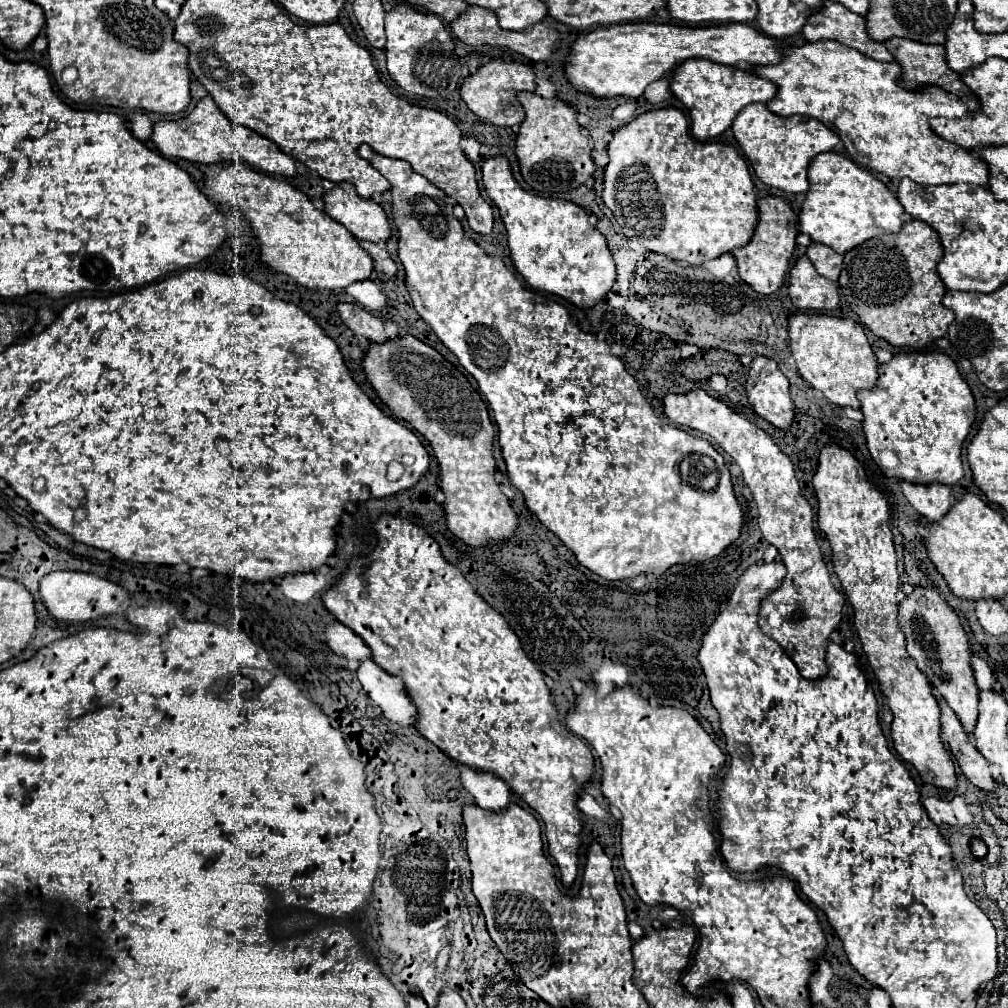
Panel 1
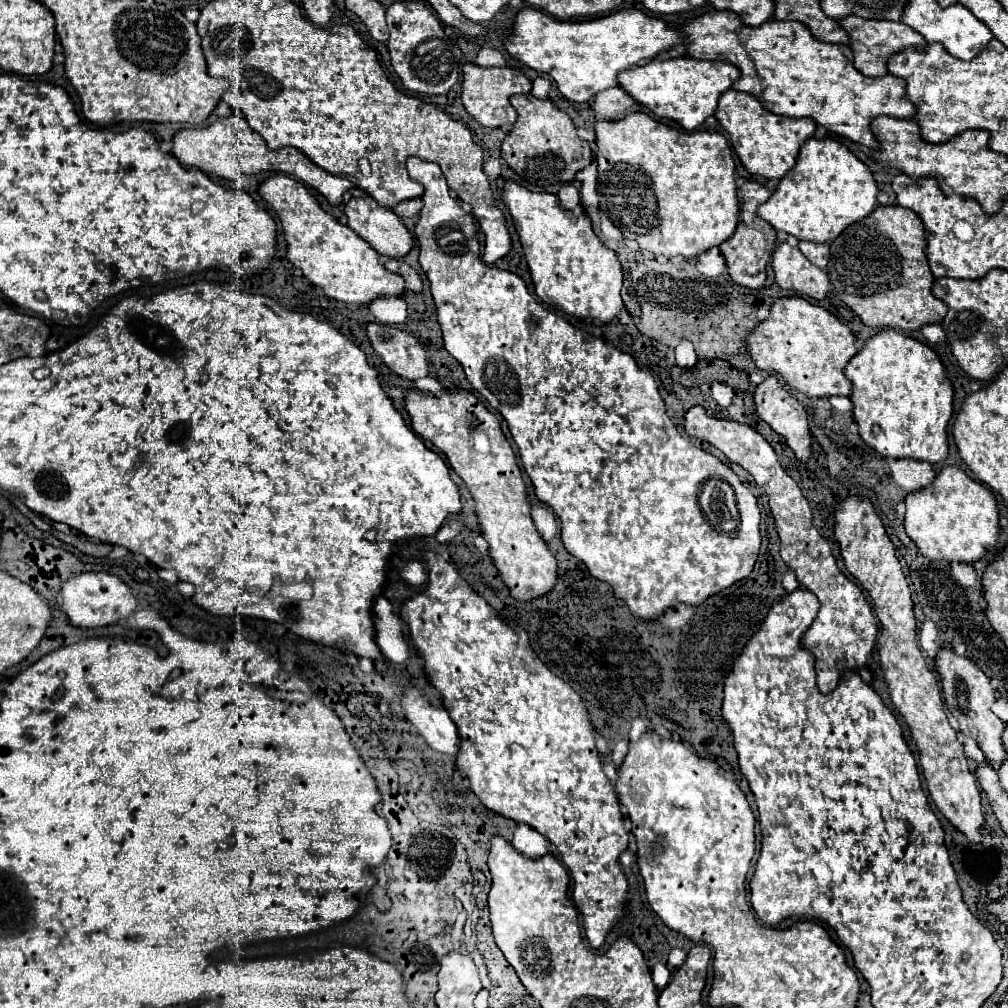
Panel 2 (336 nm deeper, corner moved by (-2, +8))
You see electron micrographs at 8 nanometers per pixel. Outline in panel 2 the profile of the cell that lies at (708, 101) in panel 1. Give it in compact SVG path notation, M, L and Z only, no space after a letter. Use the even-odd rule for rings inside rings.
M669 58L653 60L645 66L635 66L619 74L619 86L627 90L637 102L647 106L659 118L671 118L679 122L685 130L693 132L709 116L715 114L719 96L727 92L735 80L741 78L741 72L725 62L707 62L695 58Z

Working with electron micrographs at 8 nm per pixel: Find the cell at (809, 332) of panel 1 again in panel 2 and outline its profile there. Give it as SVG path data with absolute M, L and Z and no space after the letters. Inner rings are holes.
M801 296L779 298L771 308L769 318L747 338L747 350L757 368L781 374L789 388L799 390L809 398L851 394L853 386L843 370L857 354L853 332L829 310L811 304Z

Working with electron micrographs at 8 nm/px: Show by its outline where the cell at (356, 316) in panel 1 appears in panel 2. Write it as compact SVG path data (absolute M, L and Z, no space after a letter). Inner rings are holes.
M371 322L367 324L367 336L371 340L373 350L399 376L415 380L429 374L425 350L419 346L413 334L389 324Z

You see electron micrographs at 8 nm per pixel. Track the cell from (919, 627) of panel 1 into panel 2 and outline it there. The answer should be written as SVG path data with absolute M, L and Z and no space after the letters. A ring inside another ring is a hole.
M941 646L937 650L935 668L937 668L939 678L941 678L941 686L943 686L947 708L957 718L959 730L963 734L975 738L979 748L983 750L985 758L993 766L999 766L999 762L1003 762L1003 758L1005 758L1003 742L1001 742L1001 734L1003 734L1005 722L997 714L993 714L993 710L991 710L991 706L995 704L997 698L995 698L995 690L989 684L989 678L985 676L983 670L979 670L975 666L975 662L971 662L965 656L957 656L953 652L953 648L947 648L947 646Z

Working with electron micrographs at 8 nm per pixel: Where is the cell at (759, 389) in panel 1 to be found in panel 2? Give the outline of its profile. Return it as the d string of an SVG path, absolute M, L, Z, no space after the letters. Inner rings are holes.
M767 376L755 388L755 408L777 434L781 434L789 448L801 462L811 454L811 434L807 438L807 412L805 408L779 384L775 376Z

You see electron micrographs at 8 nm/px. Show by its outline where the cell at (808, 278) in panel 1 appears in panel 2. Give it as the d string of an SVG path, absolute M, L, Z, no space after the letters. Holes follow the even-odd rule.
M787 242L779 244L773 252L771 266L777 284L785 290L793 290L799 296L823 300L831 288L827 272L811 264L797 246Z

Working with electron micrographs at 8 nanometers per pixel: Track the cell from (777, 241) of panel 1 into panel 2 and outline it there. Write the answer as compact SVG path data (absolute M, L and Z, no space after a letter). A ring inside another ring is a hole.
M743 182L739 186L739 202L741 202L741 214L739 214L739 226L735 230L735 234L729 238L729 242L723 242L719 246L721 254L725 256L727 268L729 268L729 276L733 282L745 286L745 288L761 288L765 284L767 278L767 262L775 250L775 242L777 242L777 232L775 228L759 218L757 208L769 200L771 192L761 186L759 182Z

